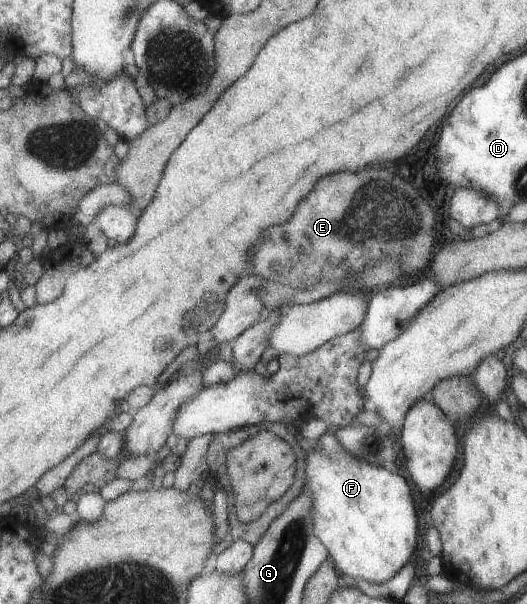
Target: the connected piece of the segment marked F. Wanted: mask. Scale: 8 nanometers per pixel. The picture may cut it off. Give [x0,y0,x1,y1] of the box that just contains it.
[300,432,418,583]

